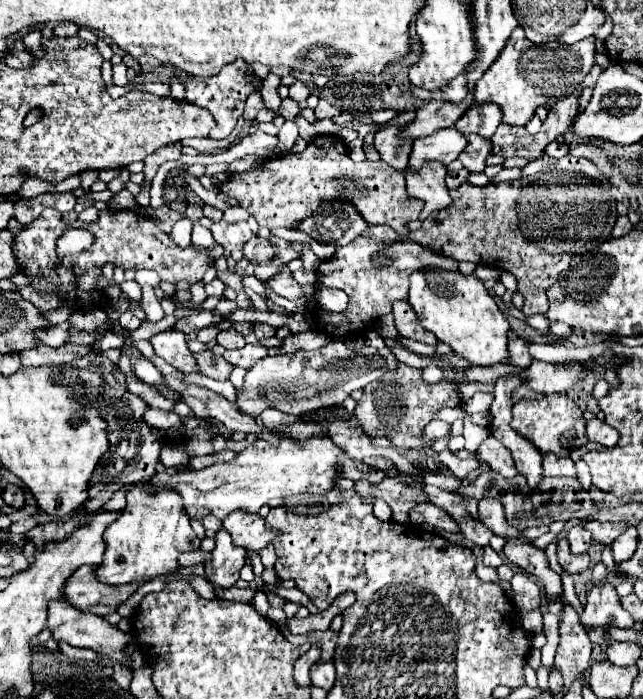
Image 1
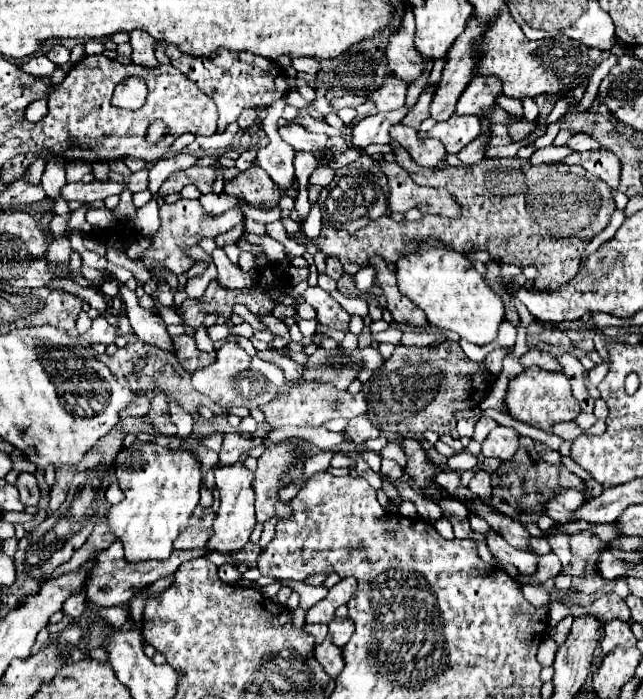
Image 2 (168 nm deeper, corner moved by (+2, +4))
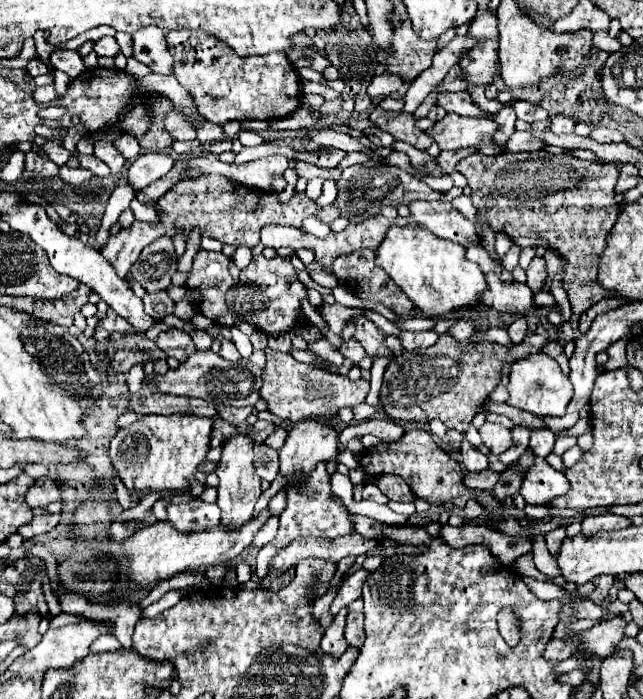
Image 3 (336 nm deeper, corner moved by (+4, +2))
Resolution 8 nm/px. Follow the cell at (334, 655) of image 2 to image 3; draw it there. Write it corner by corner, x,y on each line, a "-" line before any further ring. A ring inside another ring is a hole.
344,607
332,621
332,625
324,631
324,637
322,637
322,651
330,657
340,657
344,655
344,651
348,649
348,643
344,639
344,623
346,623
346,613
348,609

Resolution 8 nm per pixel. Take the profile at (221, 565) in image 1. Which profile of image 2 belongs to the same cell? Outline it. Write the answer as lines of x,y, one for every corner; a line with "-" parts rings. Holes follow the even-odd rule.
236,461
234,465
226,465
222,469
216,469
216,487
220,491
220,509
218,509
218,517
214,521
214,535
210,537
208,547
216,549
220,553
232,553
248,543
250,533
256,525
252,481
254,481
254,471
246,469
246,465
240,461

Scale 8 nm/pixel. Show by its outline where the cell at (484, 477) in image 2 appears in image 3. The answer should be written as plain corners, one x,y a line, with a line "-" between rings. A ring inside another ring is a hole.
466,439
462,441
462,457
464,457
464,467
466,471
472,471
472,473
480,473
488,467
488,459
486,455
482,455
480,451
476,451

